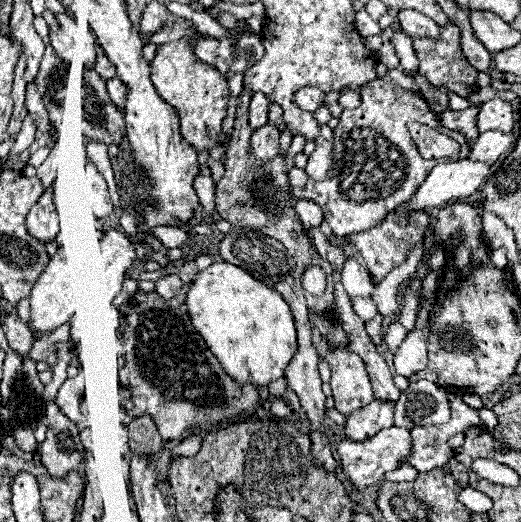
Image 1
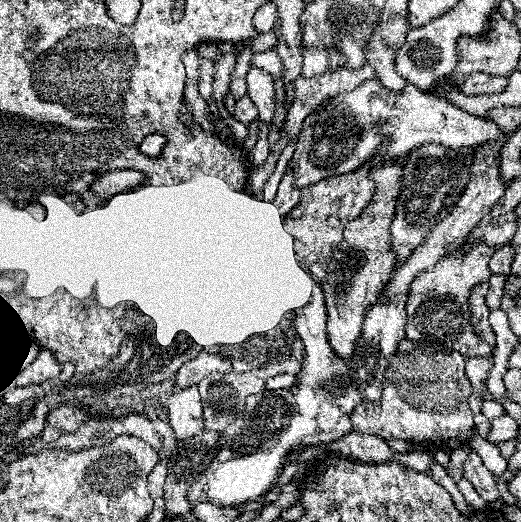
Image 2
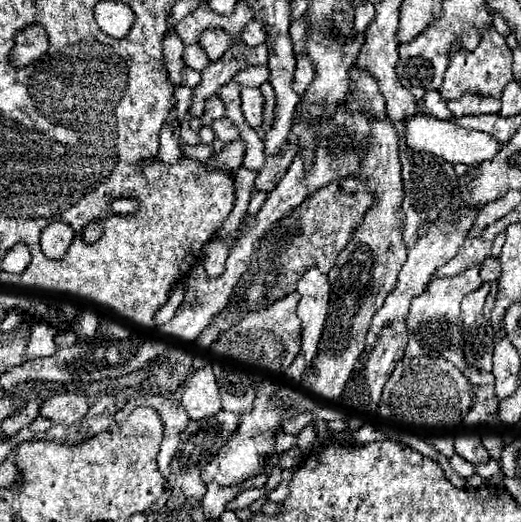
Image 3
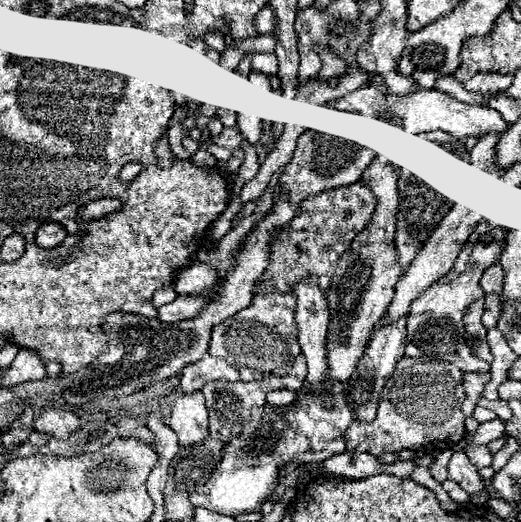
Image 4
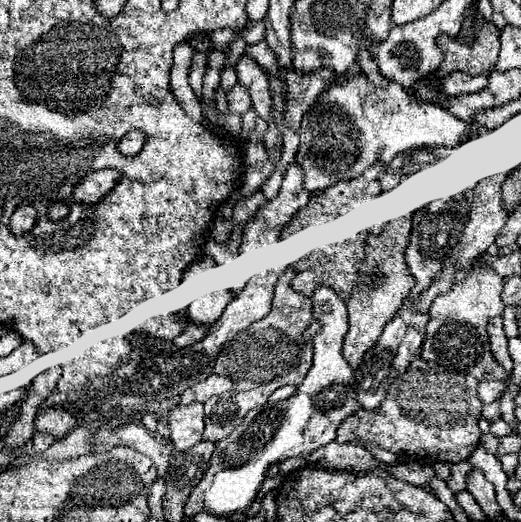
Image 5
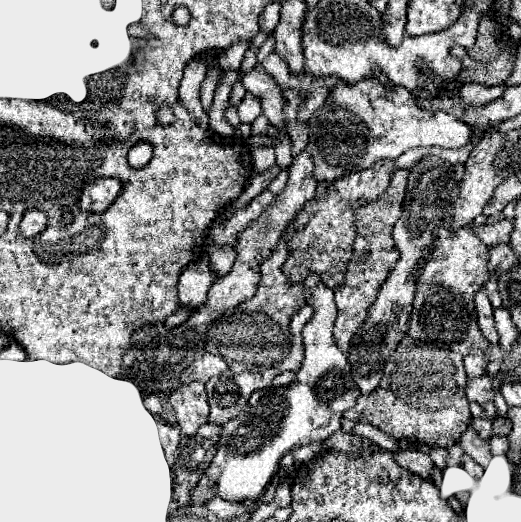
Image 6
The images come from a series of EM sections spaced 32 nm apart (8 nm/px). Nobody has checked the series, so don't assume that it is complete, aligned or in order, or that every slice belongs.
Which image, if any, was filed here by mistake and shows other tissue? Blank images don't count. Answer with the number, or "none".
1

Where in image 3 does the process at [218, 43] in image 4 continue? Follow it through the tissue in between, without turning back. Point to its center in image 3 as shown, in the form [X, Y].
[195, 57]

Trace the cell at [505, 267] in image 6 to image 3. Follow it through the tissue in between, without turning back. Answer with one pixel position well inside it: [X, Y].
[490, 271]

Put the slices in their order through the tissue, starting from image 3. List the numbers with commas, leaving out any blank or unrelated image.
3, 4, 2, 5, 6

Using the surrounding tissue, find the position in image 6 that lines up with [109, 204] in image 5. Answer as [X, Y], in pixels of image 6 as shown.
[116, 210]

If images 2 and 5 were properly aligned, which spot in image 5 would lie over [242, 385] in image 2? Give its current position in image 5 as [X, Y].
[246, 401]

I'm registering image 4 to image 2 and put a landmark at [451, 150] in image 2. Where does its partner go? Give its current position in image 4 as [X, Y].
[453, 137]

